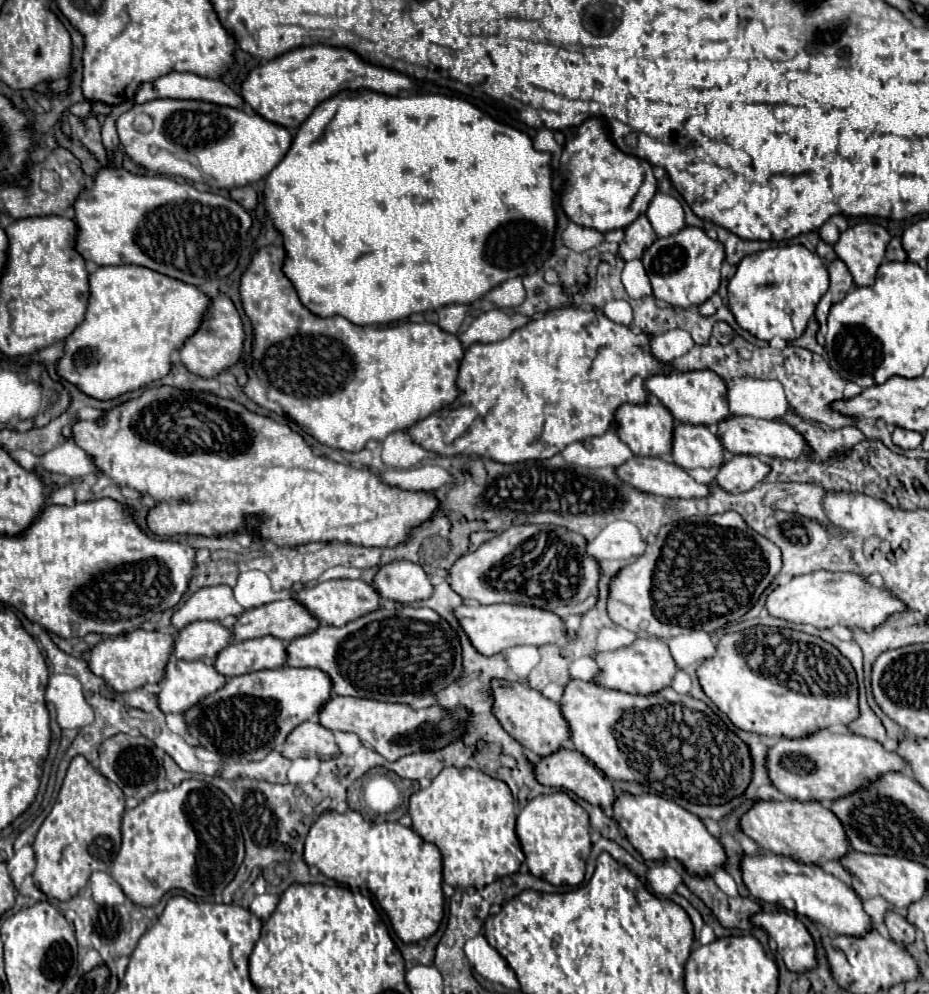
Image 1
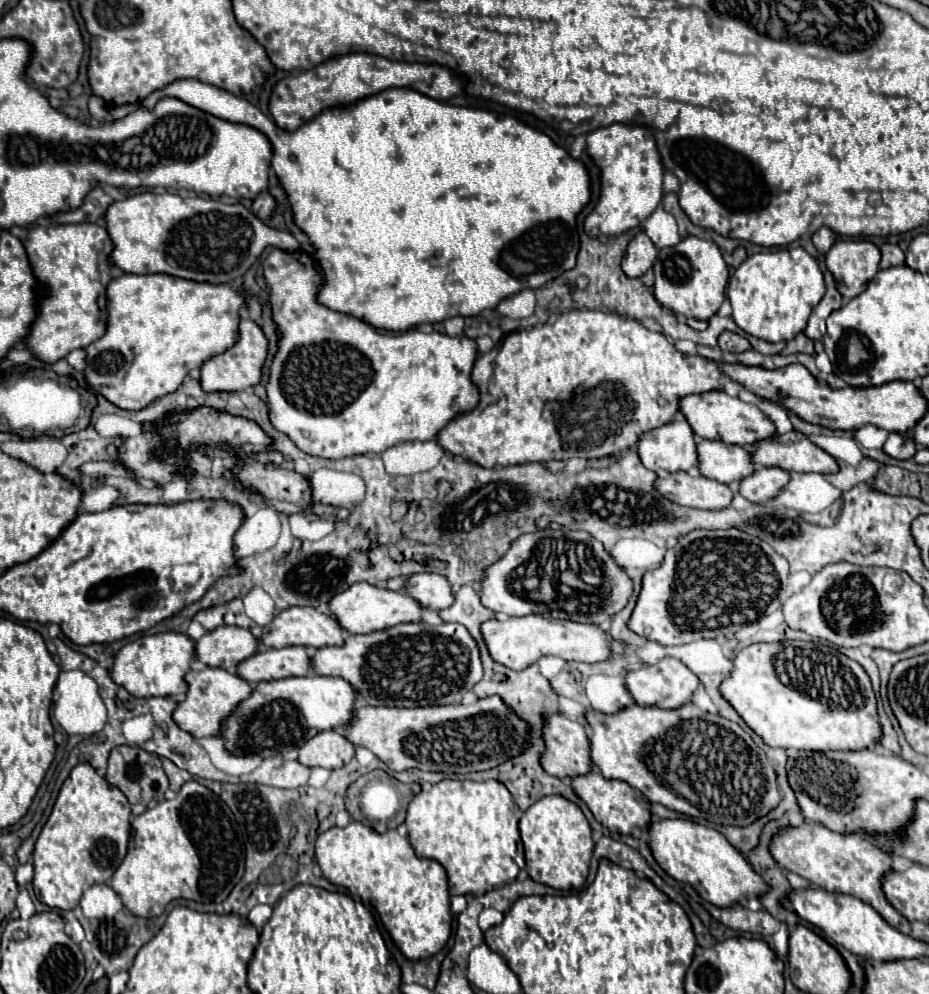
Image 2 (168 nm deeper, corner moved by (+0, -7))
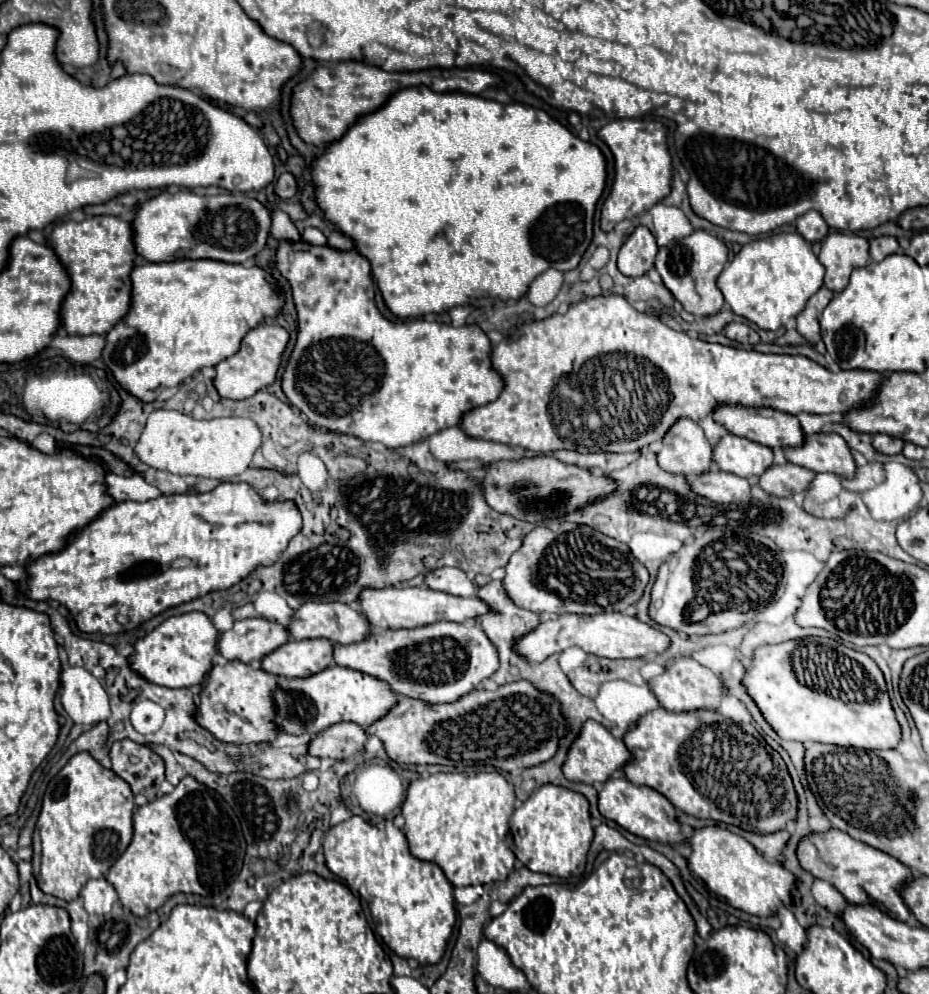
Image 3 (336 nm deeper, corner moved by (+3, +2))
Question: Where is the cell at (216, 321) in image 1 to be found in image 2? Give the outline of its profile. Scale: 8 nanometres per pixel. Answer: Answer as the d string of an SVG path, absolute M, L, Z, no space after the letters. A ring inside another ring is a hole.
M241 320L239 342L227 352L207 360L201 366L201 386L205 392L241 392L253 388L261 380L265 358L267 358L267 338L263 330L251 320Z

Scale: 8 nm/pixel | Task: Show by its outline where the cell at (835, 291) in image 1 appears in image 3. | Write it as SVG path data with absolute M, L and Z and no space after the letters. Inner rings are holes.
M822 287L818 293L814 293L806 305L806 309L796 317L796 323L798 323L798 333L808 339L810 343L818 343L820 341L820 317L822 317L822 311L824 307L830 303L832 299L832 291Z

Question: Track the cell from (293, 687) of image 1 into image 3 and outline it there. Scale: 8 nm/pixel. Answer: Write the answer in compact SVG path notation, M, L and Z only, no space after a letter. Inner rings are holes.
M326 667L310 677L280 677L274 701L274 725L280 735L304 735L318 733L334 723L352 721L360 727L372 725L378 717L386 715L394 703L396 693L384 681L378 681L366 673L346 667Z

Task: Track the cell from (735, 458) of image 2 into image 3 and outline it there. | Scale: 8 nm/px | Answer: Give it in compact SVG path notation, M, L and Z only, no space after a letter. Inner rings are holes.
M724 435L714 447L714 463L720 471L738 477L760 477L772 465L772 451L760 443L736 435Z

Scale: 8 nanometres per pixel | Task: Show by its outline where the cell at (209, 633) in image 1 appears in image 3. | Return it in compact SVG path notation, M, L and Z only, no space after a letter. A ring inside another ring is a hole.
M242 619L218 635L218 653L260 667L260 659L288 641L286 627L266 619Z

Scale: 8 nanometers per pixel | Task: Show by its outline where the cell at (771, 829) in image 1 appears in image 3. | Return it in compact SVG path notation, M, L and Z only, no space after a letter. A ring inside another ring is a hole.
M830 829L824 833L804 835L798 843L796 855L802 869L810 871L816 879L824 879L830 885L834 885L844 895L846 901L862 903L858 899L858 893L866 891L868 899L878 907L882 905L882 909L892 919L908 921L910 911L900 897L900 887L904 885L904 881L910 881L912 875L906 865L902 865L898 859L890 857L888 853L882 853L880 849L874 849L862 841L852 839L848 833L840 829Z

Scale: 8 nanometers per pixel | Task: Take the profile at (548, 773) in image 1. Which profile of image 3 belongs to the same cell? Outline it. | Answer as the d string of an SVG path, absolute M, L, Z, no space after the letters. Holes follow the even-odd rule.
M610 777L604 781L602 791L598 793L598 809L604 819L610 819L624 827L626 831L644 837L644 839L654 839L662 843L684 843L684 835L680 831L680 823L676 821L676 809L674 805L660 795L658 791L650 787L638 787L632 785L626 777Z

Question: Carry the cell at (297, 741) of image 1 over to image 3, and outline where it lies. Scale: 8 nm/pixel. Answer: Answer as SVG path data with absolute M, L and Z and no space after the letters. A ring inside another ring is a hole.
M336 723L322 733L318 733L308 747L308 753L314 757L346 759L354 753L360 753L366 741L366 731L354 723Z

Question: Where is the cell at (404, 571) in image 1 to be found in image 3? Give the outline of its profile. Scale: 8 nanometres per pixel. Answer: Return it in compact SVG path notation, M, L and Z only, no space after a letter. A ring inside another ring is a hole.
M440 567L440 569L428 571L424 575L424 583L426 583L426 587L430 587L434 591L442 591L442 593L458 595L458 597L476 595L476 587L472 585L472 581L466 577L464 571L460 571L456 567Z

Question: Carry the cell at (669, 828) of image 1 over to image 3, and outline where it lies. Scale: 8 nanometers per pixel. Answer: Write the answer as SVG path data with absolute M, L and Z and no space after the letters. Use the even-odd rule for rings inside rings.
M706 825L694 829L686 839L686 845L690 847L690 855L686 857L690 873L696 873L710 891L724 897L732 907L758 917L768 917L778 905L792 903L792 889L796 885L794 875L780 863L768 863L760 857L744 837L718 825Z

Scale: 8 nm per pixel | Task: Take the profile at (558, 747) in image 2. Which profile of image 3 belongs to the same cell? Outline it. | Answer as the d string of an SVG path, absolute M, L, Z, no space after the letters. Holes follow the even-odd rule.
M586 721L582 725L580 737L574 739L574 743L568 749L566 761L562 765L562 773L570 781L584 781L584 783L604 783L608 777L612 777L622 765L630 759L628 749L622 745L618 737L612 737L612 733L602 727L596 721Z

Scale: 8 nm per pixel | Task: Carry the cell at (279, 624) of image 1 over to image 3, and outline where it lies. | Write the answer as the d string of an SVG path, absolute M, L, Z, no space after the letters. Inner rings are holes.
M304 603L300 609L294 611L290 623L288 623L288 633L292 639L328 639L338 645L348 645L354 641L362 641L366 633L370 633L368 621L356 611L346 607L344 603Z

